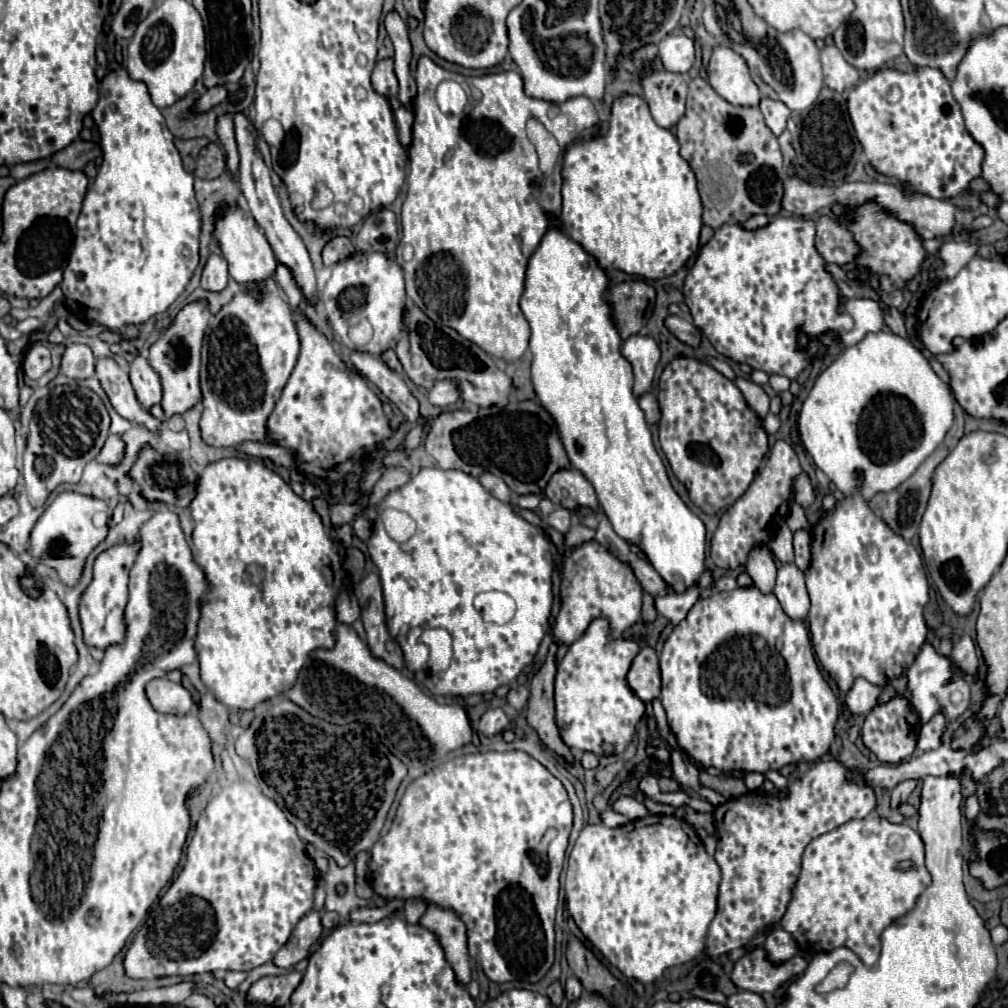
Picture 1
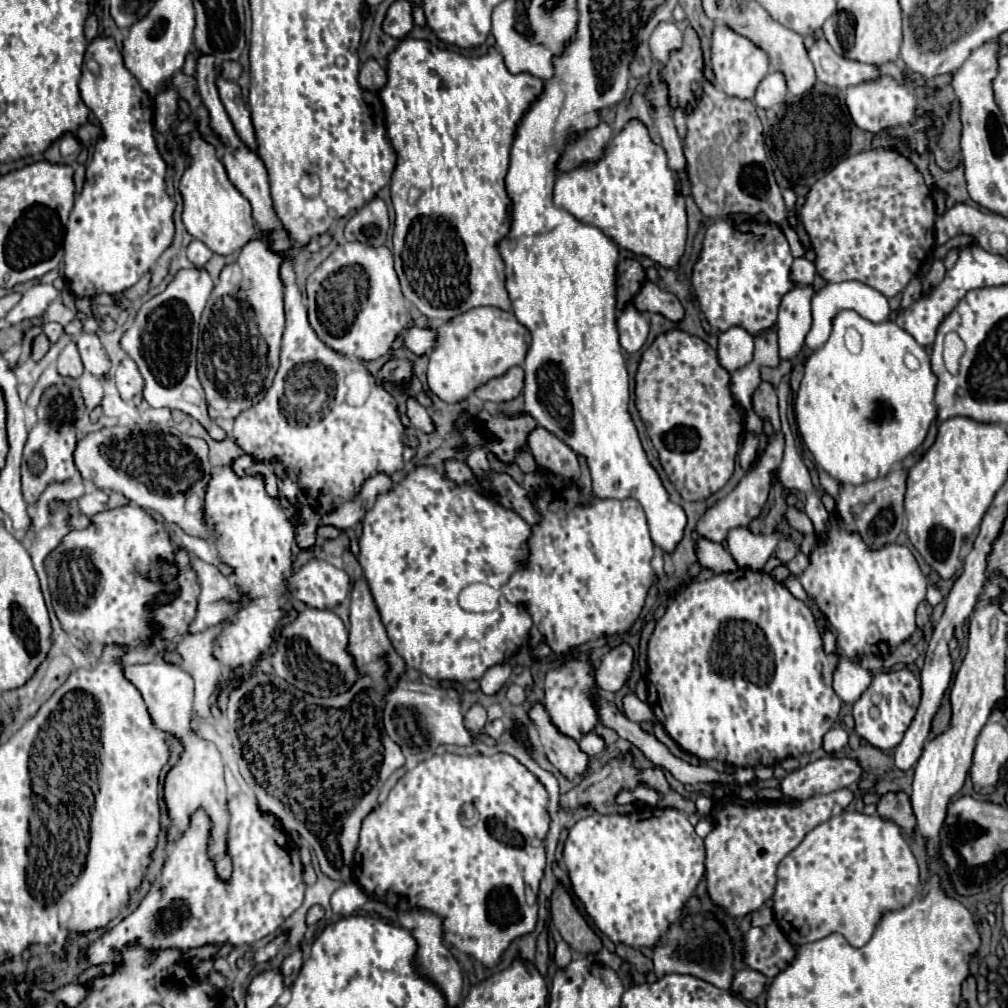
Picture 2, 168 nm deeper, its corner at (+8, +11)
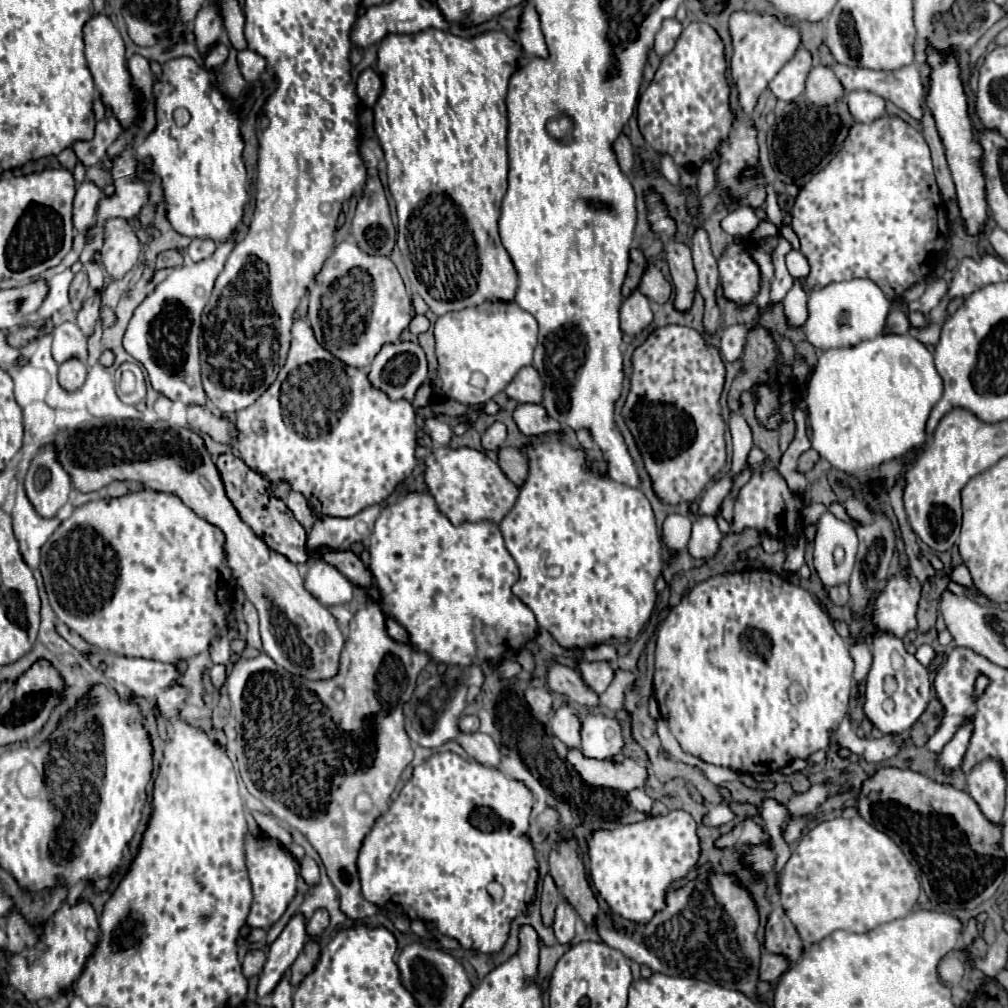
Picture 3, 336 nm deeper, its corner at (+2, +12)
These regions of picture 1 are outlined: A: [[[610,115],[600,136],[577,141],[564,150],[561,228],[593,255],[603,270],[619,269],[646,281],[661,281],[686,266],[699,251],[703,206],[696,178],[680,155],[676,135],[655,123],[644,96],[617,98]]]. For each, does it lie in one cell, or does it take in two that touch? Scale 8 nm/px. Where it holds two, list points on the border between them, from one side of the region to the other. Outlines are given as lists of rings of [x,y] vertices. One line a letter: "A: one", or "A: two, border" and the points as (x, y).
A: one

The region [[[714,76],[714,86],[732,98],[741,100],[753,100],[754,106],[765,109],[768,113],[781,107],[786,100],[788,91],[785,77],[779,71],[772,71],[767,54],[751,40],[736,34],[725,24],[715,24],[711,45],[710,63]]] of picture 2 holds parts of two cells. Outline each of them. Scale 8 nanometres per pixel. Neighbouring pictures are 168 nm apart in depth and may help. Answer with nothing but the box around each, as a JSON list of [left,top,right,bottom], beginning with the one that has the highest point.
[[709,24,771,100],[754,70,788,113]]

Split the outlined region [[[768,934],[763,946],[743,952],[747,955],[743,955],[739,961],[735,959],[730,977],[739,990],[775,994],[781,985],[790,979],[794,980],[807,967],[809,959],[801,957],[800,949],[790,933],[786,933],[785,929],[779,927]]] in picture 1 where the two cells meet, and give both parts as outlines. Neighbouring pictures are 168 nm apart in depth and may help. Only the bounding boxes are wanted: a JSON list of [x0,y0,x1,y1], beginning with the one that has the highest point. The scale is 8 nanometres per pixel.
[[764,928,800,963],[730,946,809,993]]

